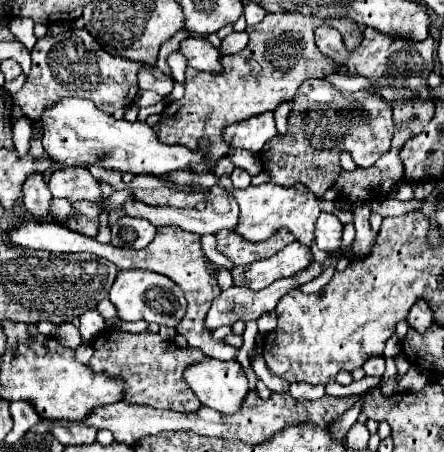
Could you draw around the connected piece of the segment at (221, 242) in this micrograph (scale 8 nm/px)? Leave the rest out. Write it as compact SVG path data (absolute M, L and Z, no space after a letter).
M222 230L216 234L218 250L236 266L246 266L254 260L262 260L268 256L274 256L280 248L294 242L294 236L286 230L280 230L280 236L272 236L266 242L248 242L242 240L232 230Z

